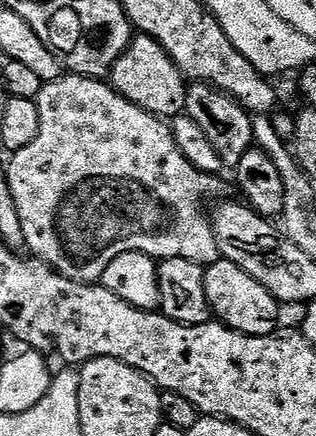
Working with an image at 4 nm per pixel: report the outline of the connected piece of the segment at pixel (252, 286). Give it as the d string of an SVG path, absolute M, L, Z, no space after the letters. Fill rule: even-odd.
M225 259L214 260L212 264L206 265L203 273L205 278L205 294L209 298L209 306L214 319L218 323L240 332L246 336L267 336L276 331L275 319L279 316L280 301L276 300L257 278L245 274L241 266Z

